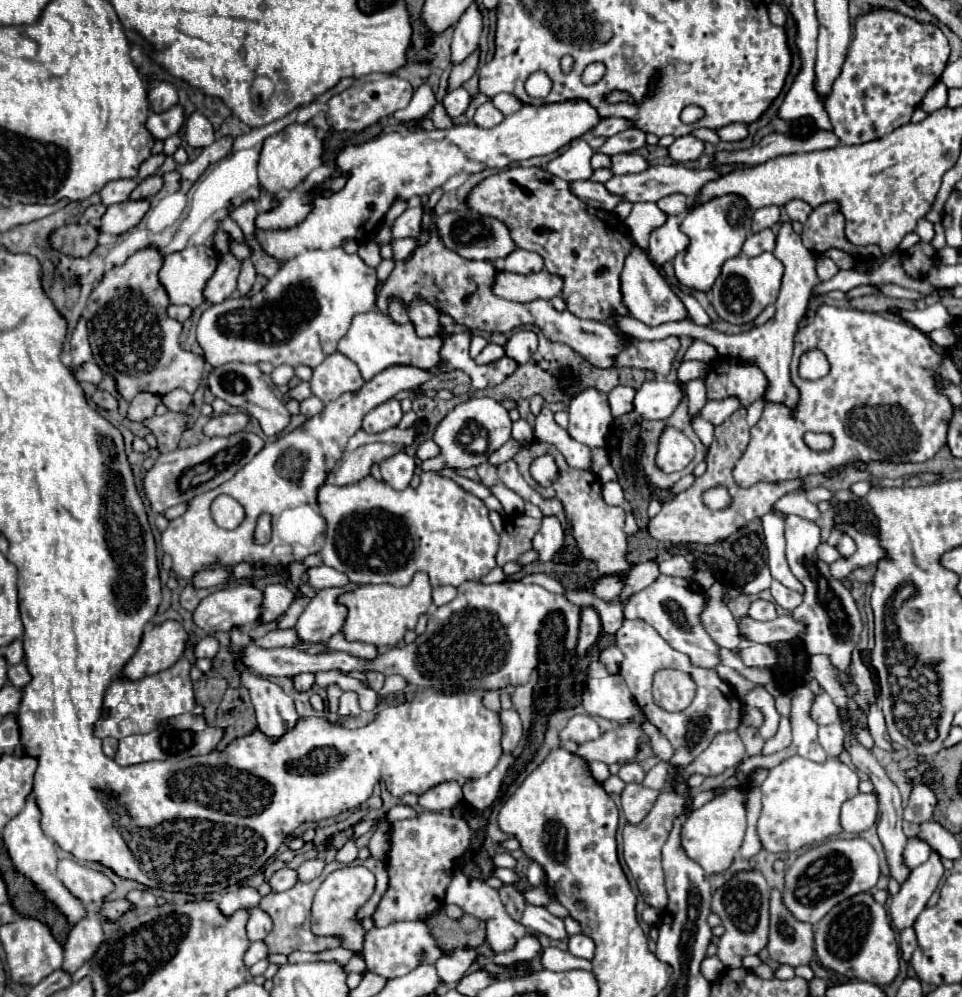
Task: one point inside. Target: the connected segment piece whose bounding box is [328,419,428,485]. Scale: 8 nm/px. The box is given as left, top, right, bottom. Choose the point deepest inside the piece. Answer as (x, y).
(364, 449)

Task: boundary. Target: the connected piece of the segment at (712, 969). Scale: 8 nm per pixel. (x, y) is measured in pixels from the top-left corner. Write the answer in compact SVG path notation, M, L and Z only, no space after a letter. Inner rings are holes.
M706 957L704 963L700 965L700 971L702 971L702 975L704 975L708 981L712 981L712 979L716 979L720 973L724 973L724 965L720 963L718 957Z

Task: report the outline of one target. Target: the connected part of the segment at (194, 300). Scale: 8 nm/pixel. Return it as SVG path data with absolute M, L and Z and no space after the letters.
M186 247L184 251L164 257L160 269L160 283L164 285L172 305L198 307L204 299L204 287L218 265L214 247Z

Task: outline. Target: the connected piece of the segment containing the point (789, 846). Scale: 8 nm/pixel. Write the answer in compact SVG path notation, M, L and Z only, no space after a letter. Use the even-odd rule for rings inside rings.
M794 755L768 771L762 791L762 815L758 819L758 835L762 847L770 853L798 851L806 845L820 843L840 835L840 807L846 797L858 795L858 775L838 759L814 763Z

